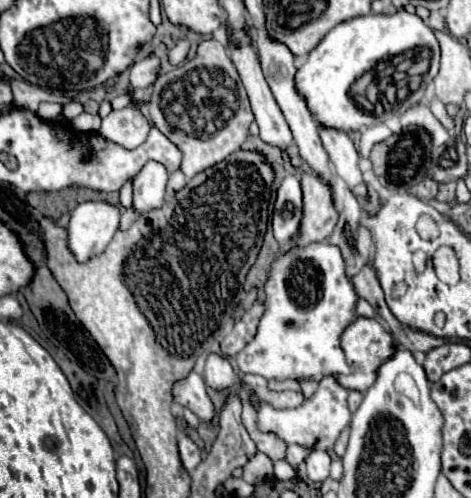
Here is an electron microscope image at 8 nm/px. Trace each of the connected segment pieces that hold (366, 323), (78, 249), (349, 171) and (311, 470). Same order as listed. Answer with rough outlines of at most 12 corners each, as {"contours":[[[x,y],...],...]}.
{"contours":[[[357,318],[341,336],[353,368],[337,378],[365,392],[377,368],[395,354],[389,330],[373,318]],[[81,202],[69,220],[79,262],[101,254],[119,230],[121,210]],[[319,128],[323,148],[355,196],[365,196],[359,154],[345,130]],[[313,450],[307,476],[313,482],[325,482],[331,470],[331,456]]]}

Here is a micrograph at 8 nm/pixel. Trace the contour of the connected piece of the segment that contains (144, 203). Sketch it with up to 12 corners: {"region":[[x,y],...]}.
{"region":[[149,160],[133,178],[133,208],[163,206],[167,168]]}

